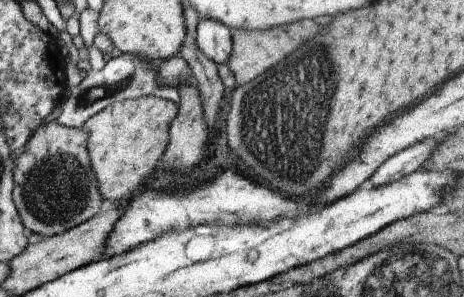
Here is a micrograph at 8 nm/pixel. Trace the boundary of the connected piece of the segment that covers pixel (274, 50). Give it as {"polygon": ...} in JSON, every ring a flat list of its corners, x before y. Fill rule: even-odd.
{"polygon":[[313,20,293,22,293,26,279,26,273,30,234,30,233,52,231,52,228,67,235,75,236,84,252,82,257,76,271,70,283,58,287,58,287,54,291,54,303,42,313,38,313,34,317,30,319,30,319,26]]}

